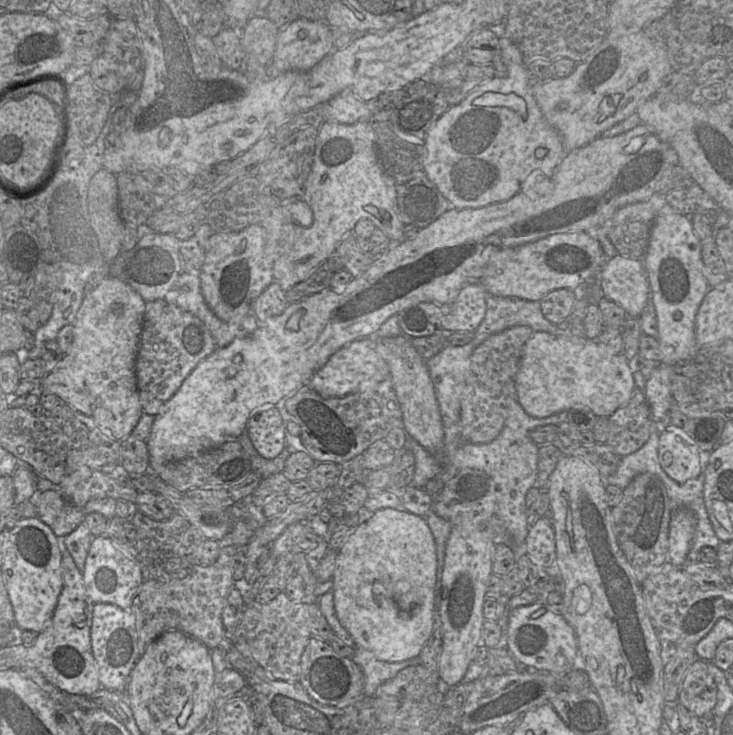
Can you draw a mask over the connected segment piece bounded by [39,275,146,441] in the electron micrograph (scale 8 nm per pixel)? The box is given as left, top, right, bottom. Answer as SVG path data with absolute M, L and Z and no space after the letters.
M111 275L104 278L83 298L73 323L74 338L69 352L54 371L39 381L40 391L56 395L72 409L92 418L102 431L118 441L132 434L144 412L135 366L145 308L146 302L128 284Z

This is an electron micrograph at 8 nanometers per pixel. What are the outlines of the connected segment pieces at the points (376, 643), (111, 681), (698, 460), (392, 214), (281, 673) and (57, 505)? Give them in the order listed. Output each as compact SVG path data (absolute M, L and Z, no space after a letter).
M383 508L374 512L371 518L356 527L338 551L336 568L332 578L334 606L341 624L354 639L355 645L369 650L374 656L385 662L402 662L420 655L431 635L434 622L435 586L437 573L437 550L435 540L425 518L408 511Z
M94 603L90 629L91 648L103 688L126 692L130 674L139 659L135 616L110 603Z
M670 426L661 429L658 456L665 473L673 480L684 483L704 473L710 452L702 452L686 432Z
M325 120L319 126L312 167L300 199L311 211L311 223L304 226L295 222L292 247L278 255L273 264L274 282L284 291L306 279L327 260L360 219L372 221L393 244L404 240L404 223L398 215L396 183L381 165L370 121L342 124Z
M281 592L265 604L248 602L232 641L234 648L256 661L273 679L299 682L302 654L311 638L307 603L292 601Z
M49 490L36 491L33 500L37 517L43 521L57 537L65 537L84 520L83 509L68 502L61 494Z

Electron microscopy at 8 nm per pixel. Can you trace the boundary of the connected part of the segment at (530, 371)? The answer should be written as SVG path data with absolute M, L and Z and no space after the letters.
M534 331L520 357L516 397L525 412L536 418L573 406L585 406L597 416L609 417L631 398L636 387L633 374L624 354L610 351L597 340Z

